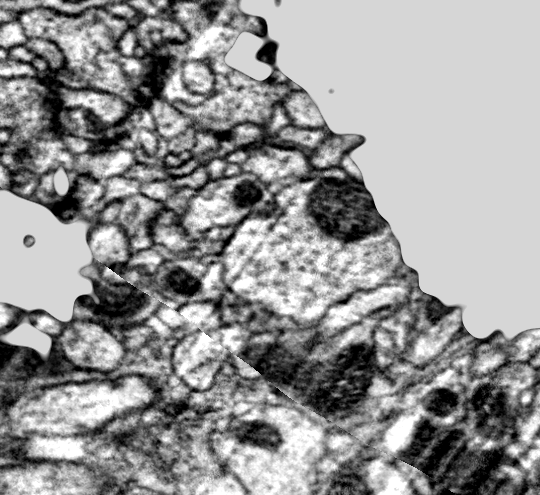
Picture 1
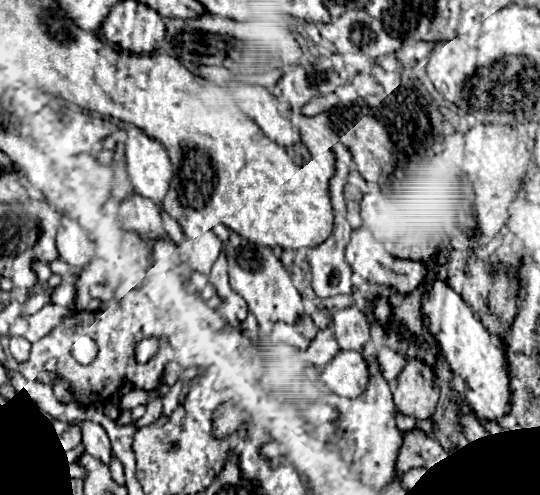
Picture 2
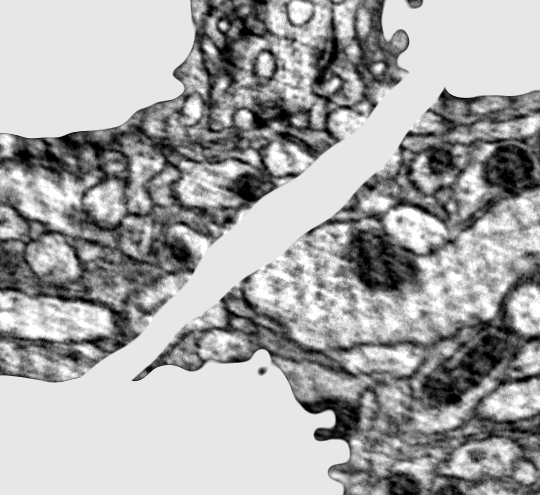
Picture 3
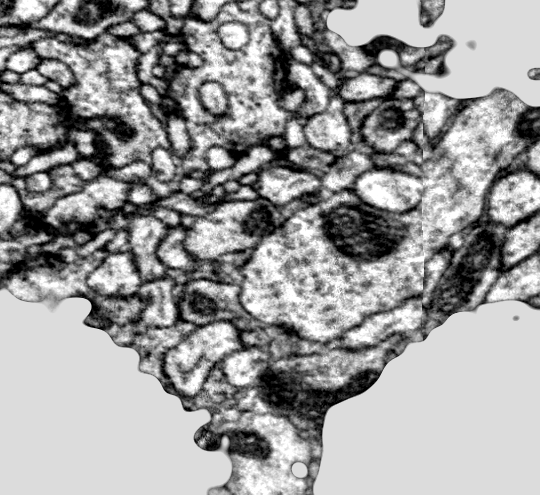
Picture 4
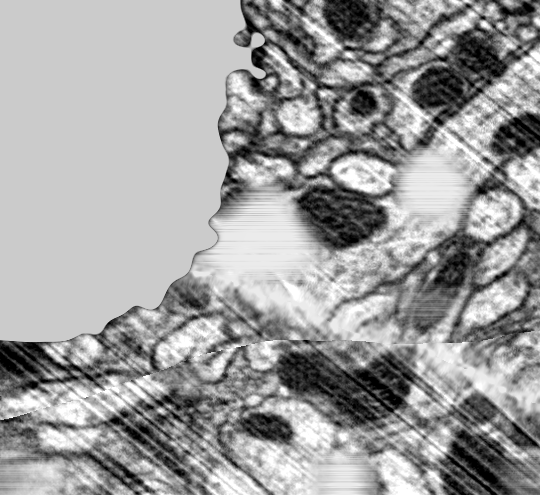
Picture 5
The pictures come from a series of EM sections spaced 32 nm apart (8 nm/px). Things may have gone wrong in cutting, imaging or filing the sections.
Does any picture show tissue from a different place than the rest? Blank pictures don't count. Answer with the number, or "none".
none

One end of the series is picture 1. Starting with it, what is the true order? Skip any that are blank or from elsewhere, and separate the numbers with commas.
1, 5, 4, 3, 2

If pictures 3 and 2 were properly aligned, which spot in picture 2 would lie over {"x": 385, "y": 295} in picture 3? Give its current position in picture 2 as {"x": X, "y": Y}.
{"x": 217, "y": 150}

